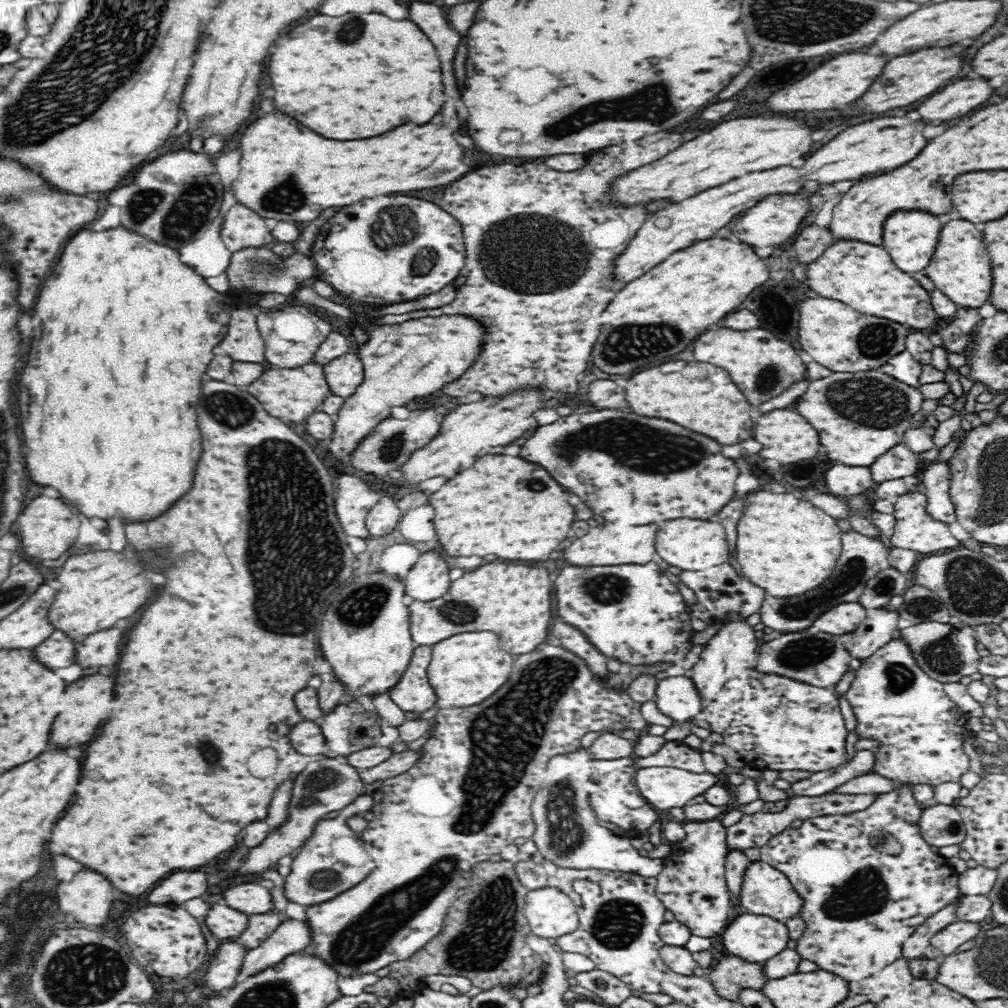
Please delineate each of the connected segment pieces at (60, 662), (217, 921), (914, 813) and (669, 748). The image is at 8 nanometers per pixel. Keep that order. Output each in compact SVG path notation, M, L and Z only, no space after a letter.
M56 629L42 644L35 646L33 651L38 662L48 668L66 668L74 664L77 640L65 632Z
M214 904L206 914L206 925L219 941L234 940L247 927L246 918L248 916L230 906Z
M901 784L902 790L894 790L888 794L882 794L875 799L875 802L865 810L855 811L846 815L821 815L818 817L811 817L805 819L799 827L786 828L776 834L766 844L760 847L760 858L764 863L770 864L778 871L784 873L794 891L798 896L802 897L802 909L798 917L806 923L806 930L802 932L796 940L796 951L800 952L800 957L804 960L810 960L818 965L818 968L836 974L842 977L847 983L857 983L859 980L865 979L870 974L878 972L886 968L888 964L892 964L895 960L902 957L902 944L906 942L909 936L914 934L918 926L926 923L930 916L934 916L936 912L940 912L942 908L946 908L950 903L954 903L960 896L958 884L958 873L948 863L946 857L941 857L938 853L932 852L931 846L922 838L920 832L919 822L922 815L921 804L913 798L910 786Z
M666 741L656 753L648 757L635 757L635 763L639 769L672 767L694 773L707 771L700 751L676 741Z

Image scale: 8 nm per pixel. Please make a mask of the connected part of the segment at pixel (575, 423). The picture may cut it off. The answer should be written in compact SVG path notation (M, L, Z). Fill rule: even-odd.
M602 408L597 409L598 412L583 412L583 413L572 413L568 416L559 417L554 416L548 421L548 425L538 426L536 429L536 434L530 437L524 446L522 446L522 452L520 456L528 462L540 462L550 474L552 478L562 484L564 488L568 488L570 492L574 492L576 496L580 496L586 506L592 509L592 512L596 515L596 518L600 521L610 521L611 523L626 525L626 526L637 526L657 523L659 529L662 528L666 520L674 520L679 518L691 518L708 520L710 516L718 514L726 504L728 504L732 499L734 499L734 490L736 484L736 478L740 474L740 468L736 466L736 462L732 458L726 458L722 456L722 446L708 438L708 436L702 436L698 432L692 432L692 430L686 430L674 422L668 422L668 420L658 420L658 418L646 418L646 416L638 416L638 414L632 414L632 412L622 412L622 410L616 410L616 408Z

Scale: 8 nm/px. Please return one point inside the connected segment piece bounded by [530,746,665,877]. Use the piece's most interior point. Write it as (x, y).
(566, 832)

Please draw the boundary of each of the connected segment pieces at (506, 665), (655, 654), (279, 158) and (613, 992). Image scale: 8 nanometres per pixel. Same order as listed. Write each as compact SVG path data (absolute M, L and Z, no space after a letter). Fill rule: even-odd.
M461 632L433 644L433 655L426 676L437 696L440 708L468 707L492 696L512 672L512 656L500 648L494 632Z
M656 562L646 564L621 564L603 567L566 566L556 578L556 612L558 616L582 630L586 639L607 660L616 659L628 666L668 663L679 665L692 648L692 637L696 632L691 626L692 615L682 594L668 576L662 573Z
M452 102L444 104L442 116L442 124L404 124L386 132L384 136L366 140L328 140L290 116L266 116L254 122L242 136L242 170L240 176L231 182L233 195L238 203L258 212L258 216L264 219L274 218L277 221L295 223L316 220L320 212L324 208L330 208L332 204L346 206L370 196L386 196L394 192L410 192L450 184L464 176L470 168L462 162L464 150L454 140L454 132L460 130L462 122Z
M594 969L574 976L578 984L596 994L609 1006L619 1006L632 995L631 988L609 972Z

